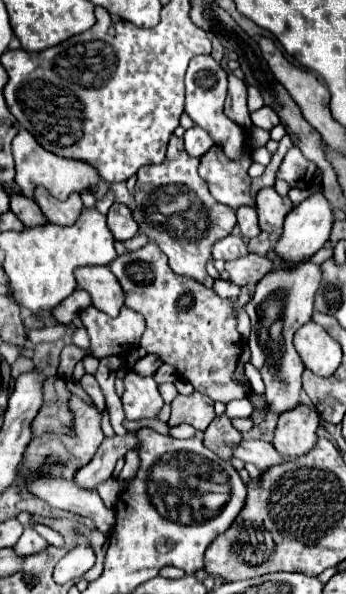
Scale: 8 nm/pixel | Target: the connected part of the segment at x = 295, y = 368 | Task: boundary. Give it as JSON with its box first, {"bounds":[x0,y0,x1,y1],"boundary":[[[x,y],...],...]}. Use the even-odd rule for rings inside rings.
{"bounds":[247,261,321,413],"boundary":[[[303,261],[295,267],[279,269],[265,275],[255,289],[251,303],[247,305],[247,315],[251,317],[251,335],[249,335],[249,349],[251,349],[251,363],[259,369],[265,381],[265,399],[271,413],[285,413],[291,407],[299,407],[301,399],[301,375],[303,363],[293,347],[295,331],[311,321],[315,311],[315,293],[321,281],[321,265]]]}

